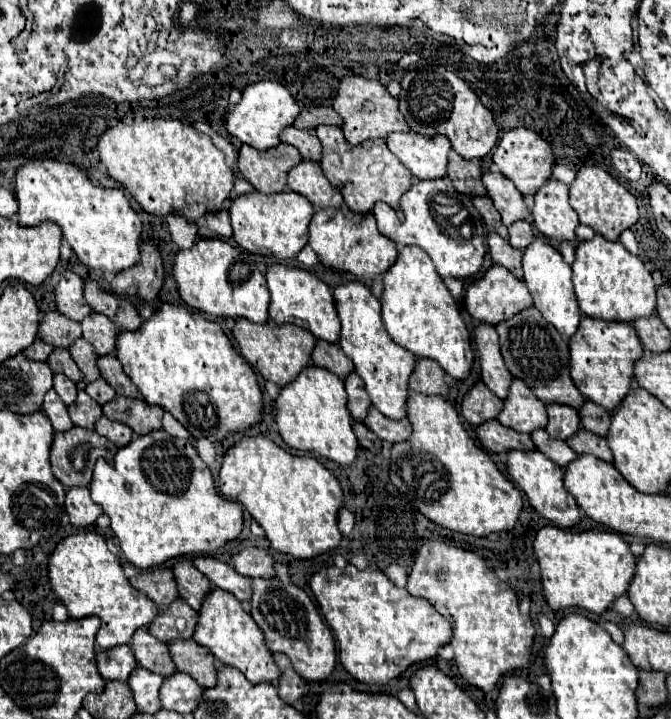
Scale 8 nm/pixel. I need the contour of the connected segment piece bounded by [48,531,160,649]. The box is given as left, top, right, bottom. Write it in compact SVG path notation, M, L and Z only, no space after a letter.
M92 531L74 533L58 543L50 555L50 585L60 601L66 605L72 619L100 617L102 627L96 637L100 649L112 649L118 645L128 645L136 629L148 627L152 619L160 613L156 603L144 593L138 593L122 571L120 559L108 549L106 539Z

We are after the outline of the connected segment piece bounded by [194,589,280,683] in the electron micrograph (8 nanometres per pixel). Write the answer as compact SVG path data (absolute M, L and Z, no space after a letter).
M214 589L206 595L204 605L200 609L200 623L194 631L194 641L208 647L220 663L240 669L250 683L276 683L280 679L280 669L274 663L270 649L266 647L264 633L232 593Z

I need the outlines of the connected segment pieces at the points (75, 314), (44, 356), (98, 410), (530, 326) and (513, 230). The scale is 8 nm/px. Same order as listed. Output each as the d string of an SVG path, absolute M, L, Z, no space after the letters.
M62 271L60 283L56 285L56 303L58 311L72 321L82 321L92 313L88 303L84 301L84 281L74 271Z
M36 339L34 341L34 345L30 345L30 349L26 349L26 357L30 357L30 359L34 359L34 361L48 361L48 357L50 357L50 353L54 351L54 347L50 347L50 345L44 345L44 341L40 341L40 339Z
M80 389L76 403L68 407L68 413L70 413L70 419L74 425L90 429L102 417L102 407Z
M536 307L518 313L518 317L512 317L502 325L496 325L496 331L500 335L500 347L506 367L516 379L522 379L542 403L560 403L574 409L580 409L584 405L584 397L570 377L570 347L554 329L554 325L550 325L542 317L542 313L538 313Z
M516 221L516 225L510 225L508 231L510 231L510 245L520 251L524 251L536 237L534 227L528 221Z

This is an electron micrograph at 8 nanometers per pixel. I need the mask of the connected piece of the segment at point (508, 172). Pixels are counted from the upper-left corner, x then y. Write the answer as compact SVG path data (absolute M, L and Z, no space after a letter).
M518 127L518 129L504 133L504 137L498 141L498 145L494 149L492 161L496 163L498 171L518 187L518 191L522 195L534 195L550 179L552 165L556 163L556 157L550 149L550 145L538 133Z

